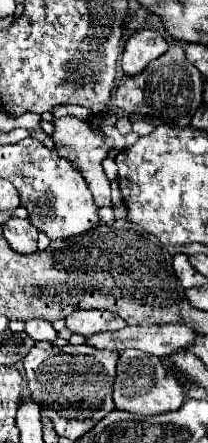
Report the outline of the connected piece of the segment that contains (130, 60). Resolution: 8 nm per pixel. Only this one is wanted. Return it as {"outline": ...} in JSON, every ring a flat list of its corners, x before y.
{"outline":[[139,30,131,34,125,42,123,58,121,58,121,68,125,76,137,76,145,70,145,66,165,54,169,48,167,40,163,34,153,32,153,30]]}

